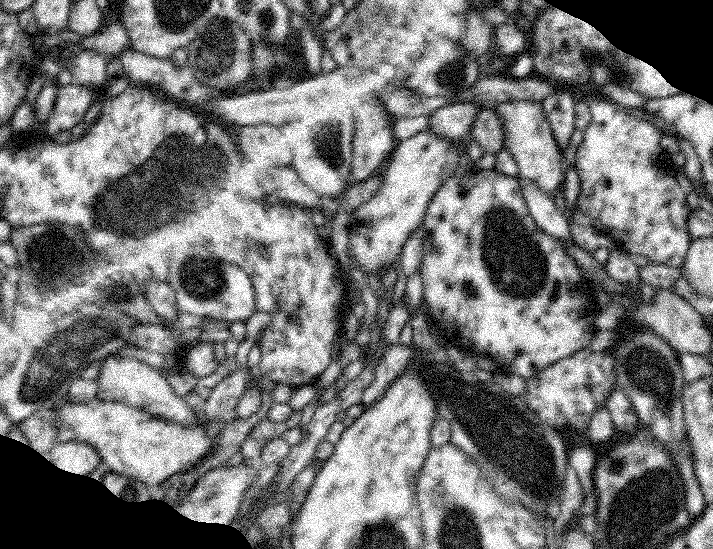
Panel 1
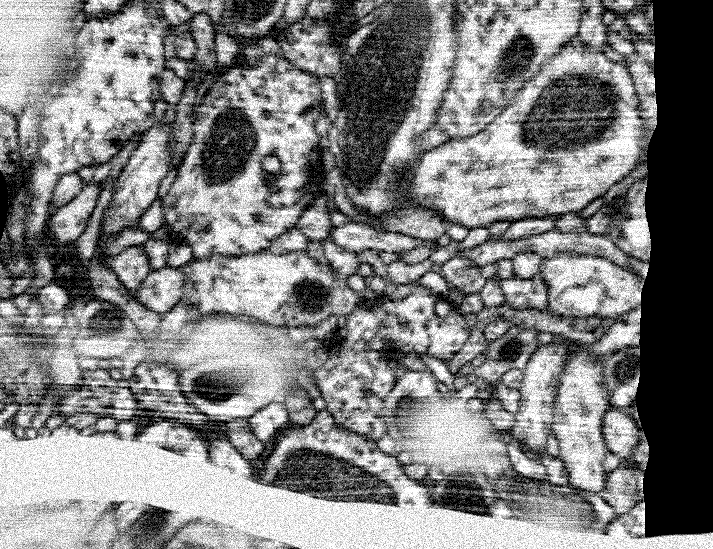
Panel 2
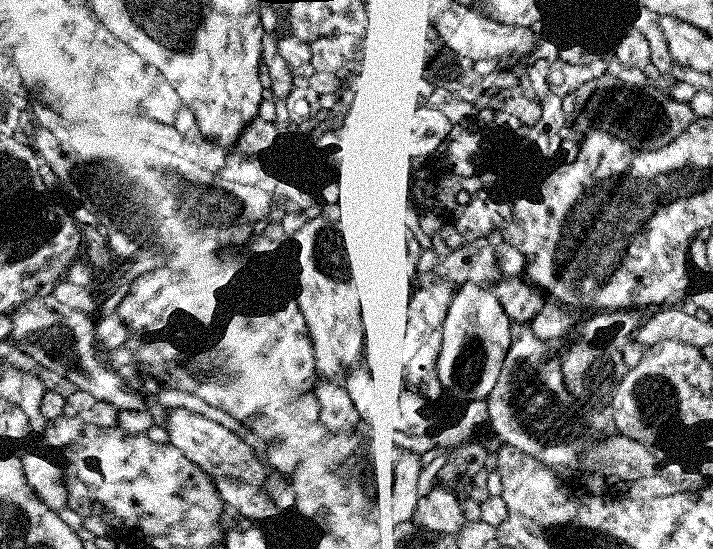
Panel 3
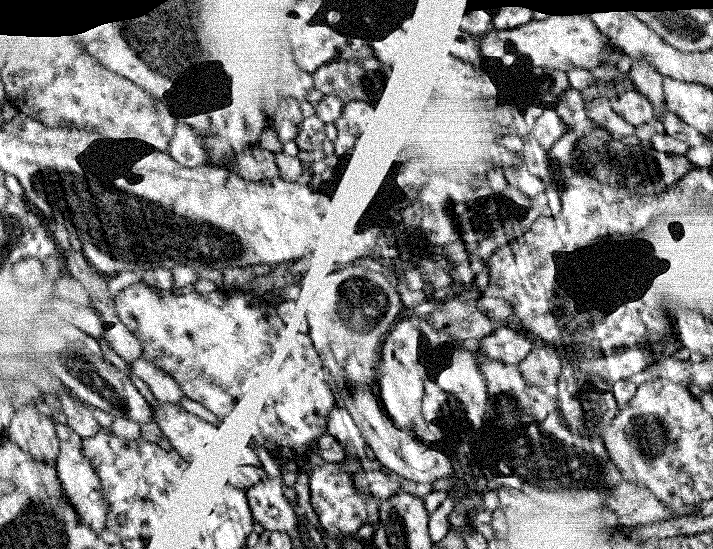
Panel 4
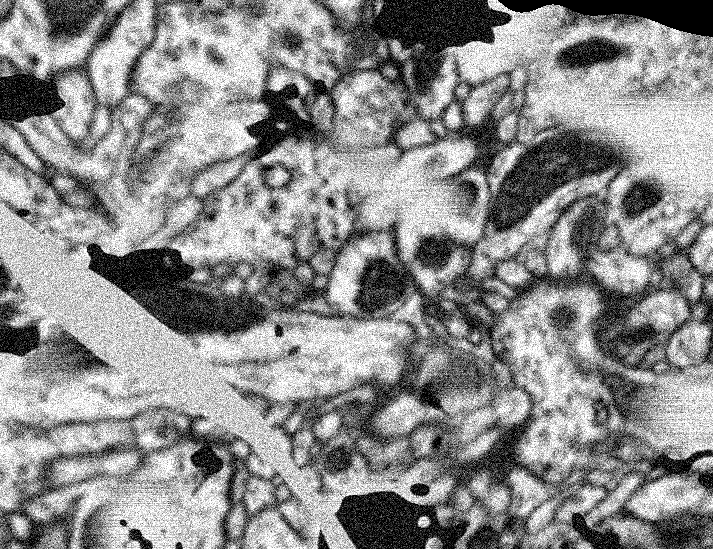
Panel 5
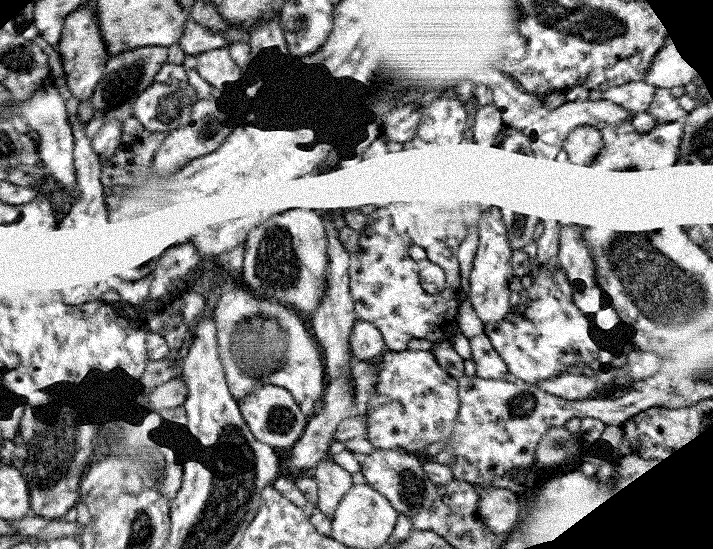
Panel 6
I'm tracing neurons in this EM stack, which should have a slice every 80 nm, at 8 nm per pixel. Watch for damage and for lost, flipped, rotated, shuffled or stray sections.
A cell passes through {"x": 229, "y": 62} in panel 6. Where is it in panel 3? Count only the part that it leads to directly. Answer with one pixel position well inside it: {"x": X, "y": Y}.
{"x": 283, "y": 76}

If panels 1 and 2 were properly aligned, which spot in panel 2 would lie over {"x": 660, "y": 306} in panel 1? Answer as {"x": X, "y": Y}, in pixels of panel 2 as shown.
{"x": 200, "y": 1}

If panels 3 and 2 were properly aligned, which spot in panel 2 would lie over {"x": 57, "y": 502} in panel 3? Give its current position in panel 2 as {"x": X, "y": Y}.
{"x": 87, "y": 17}

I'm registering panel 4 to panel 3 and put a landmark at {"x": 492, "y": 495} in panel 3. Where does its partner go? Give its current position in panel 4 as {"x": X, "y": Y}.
{"x": 502, "y": 540}

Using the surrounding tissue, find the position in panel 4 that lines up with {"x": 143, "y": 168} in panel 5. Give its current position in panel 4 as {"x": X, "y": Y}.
{"x": 79, "y": 376}

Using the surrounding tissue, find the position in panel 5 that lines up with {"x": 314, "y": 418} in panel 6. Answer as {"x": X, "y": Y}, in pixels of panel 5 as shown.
{"x": 441, "y": 174}

